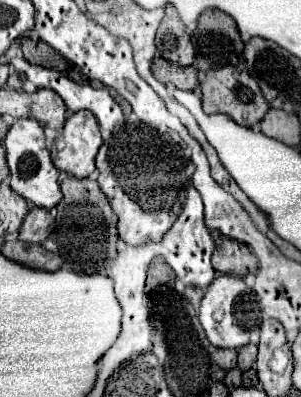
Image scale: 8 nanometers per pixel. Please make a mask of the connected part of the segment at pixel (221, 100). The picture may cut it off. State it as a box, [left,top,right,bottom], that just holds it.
[201,65,269,127]

